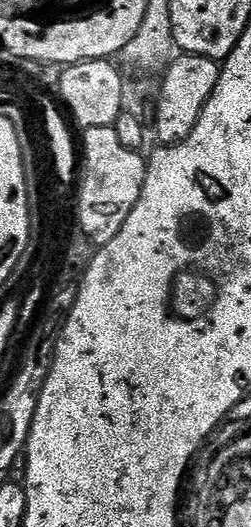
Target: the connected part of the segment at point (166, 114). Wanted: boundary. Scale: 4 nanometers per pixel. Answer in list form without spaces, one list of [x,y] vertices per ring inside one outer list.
[[[182,54],[171,59],[170,66],[167,68],[165,76],[162,77],[156,93],[158,113],[154,116],[154,132],[158,135],[157,143],[159,145],[176,145],[181,140],[186,140],[188,134],[192,134],[192,130],[216,86],[219,71],[219,61],[209,60],[203,56]]]

